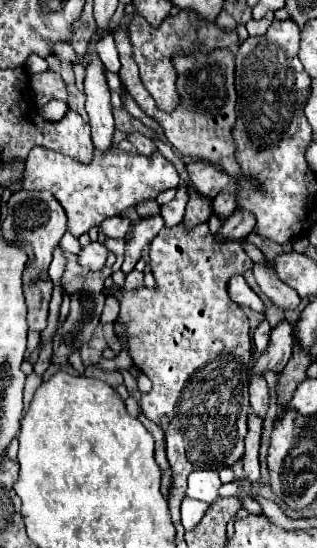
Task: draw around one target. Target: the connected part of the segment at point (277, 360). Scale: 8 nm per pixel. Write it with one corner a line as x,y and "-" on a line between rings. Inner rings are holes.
281,320
273,330
271,330
271,338
269,338
269,348
265,352
261,352
261,356
257,358
253,372
263,374
267,370
273,370
275,374
279,374
287,360
291,358
291,350
293,350
293,326
287,320

